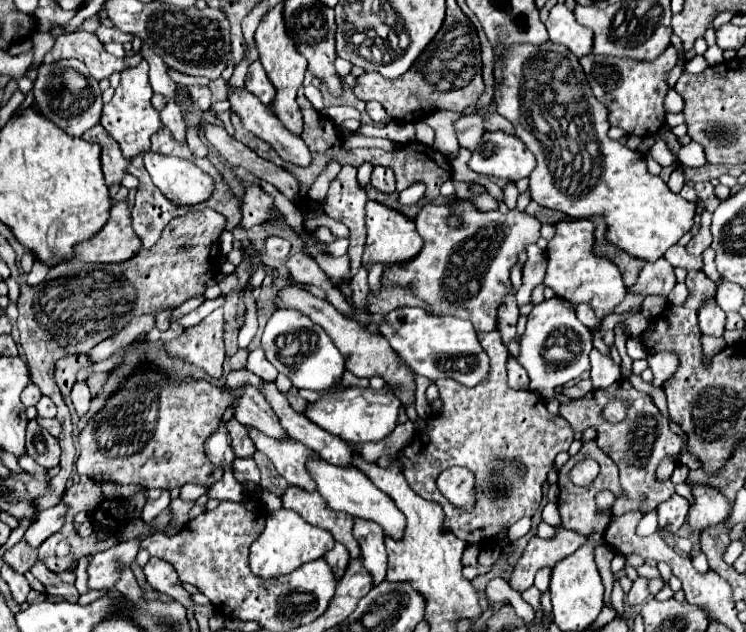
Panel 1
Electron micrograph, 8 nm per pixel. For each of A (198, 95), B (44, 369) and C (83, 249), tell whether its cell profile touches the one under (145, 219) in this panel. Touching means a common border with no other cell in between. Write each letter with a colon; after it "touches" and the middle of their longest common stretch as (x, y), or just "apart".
A: apart
B: touches (158, 238)
C: touches (135, 231)

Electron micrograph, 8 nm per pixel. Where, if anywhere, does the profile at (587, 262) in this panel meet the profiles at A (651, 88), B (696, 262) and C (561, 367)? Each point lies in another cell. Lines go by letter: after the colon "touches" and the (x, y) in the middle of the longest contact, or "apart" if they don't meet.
A: apart
B: apart
C: touches (562, 299)

